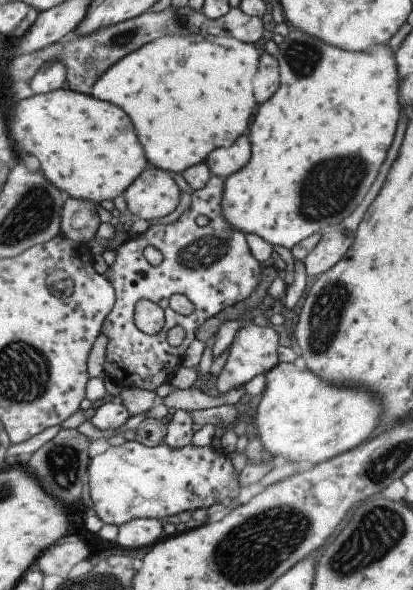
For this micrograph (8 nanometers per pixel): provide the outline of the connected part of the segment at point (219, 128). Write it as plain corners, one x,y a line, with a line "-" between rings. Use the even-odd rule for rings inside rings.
169,34
147,43
110,67
98,79
92,94
122,107
131,116
152,167
183,173
205,162
213,151
231,147
247,129
255,111
252,79
257,61
260,61
257,49
232,36

